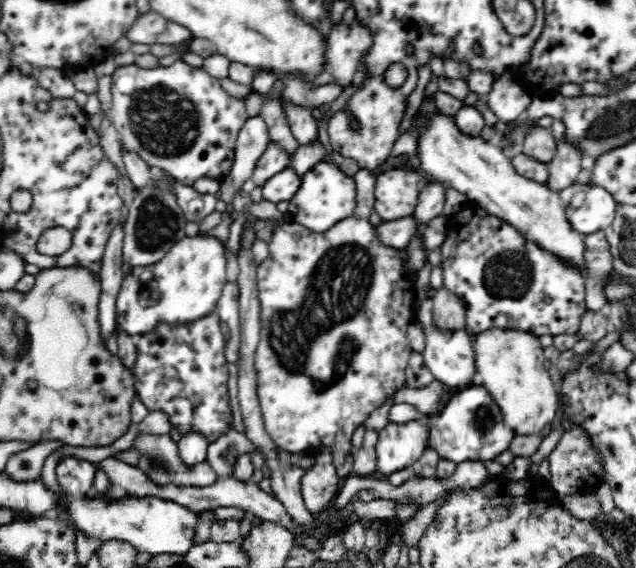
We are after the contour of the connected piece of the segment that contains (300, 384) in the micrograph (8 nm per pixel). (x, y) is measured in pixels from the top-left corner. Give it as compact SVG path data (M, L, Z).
M360 169L353 178L356 183L356 203L355 209L349 217L338 221L331 229L321 233L311 232L305 226L292 220L281 224L272 232L272 237L268 243L269 255L263 261L258 262L256 273L256 287L259 290L261 304L261 341L259 341L259 347L255 351L254 365L258 379L256 393L265 430L275 443L276 448L281 448L293 455L295 453L315 453L322 446L327 446L332 454L331 462L336 466L336 475L342 479L346 479L353 473L352 465L355 454L352 454L352 448L355 431L393 391L406 385L406 368L413 352L407 339L407 327L415 319L413 309L417 300L416 280L401 265L402 252L395 247L381 243L376 230L377 226L369 220L375 201L375 175L371 173L371 170Z

